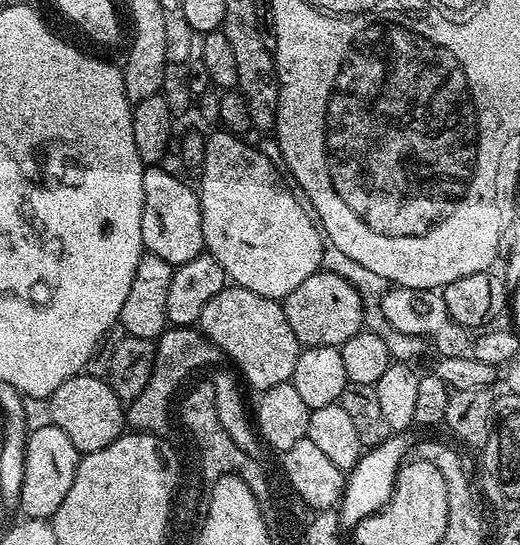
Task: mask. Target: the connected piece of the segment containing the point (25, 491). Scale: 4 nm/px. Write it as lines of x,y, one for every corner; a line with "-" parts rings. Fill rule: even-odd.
45,423
38,430
29,434
26,441
26,458
24,459
24,477
21,499
21,512
30,519
50,519
54,512
64,503
68,487
72,487
78,470
80,454
78,449
53,423

